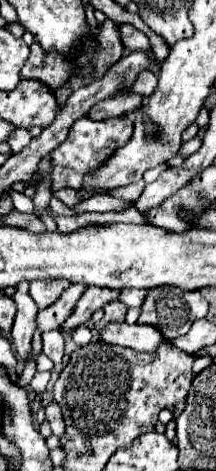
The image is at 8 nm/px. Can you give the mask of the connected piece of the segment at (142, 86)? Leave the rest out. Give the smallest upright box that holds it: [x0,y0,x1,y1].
[133,71,157,97]

